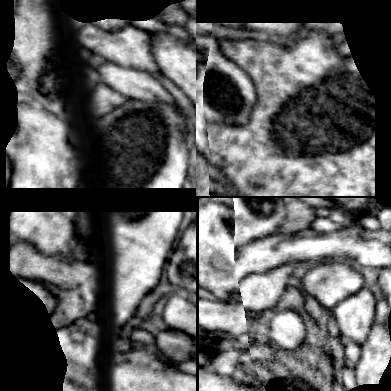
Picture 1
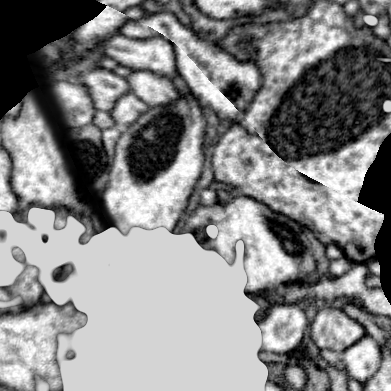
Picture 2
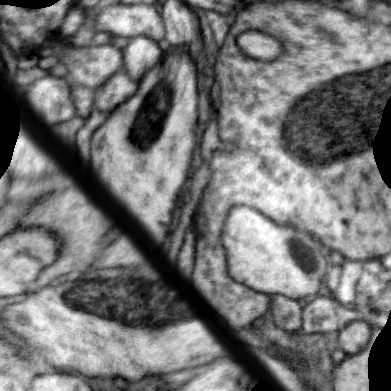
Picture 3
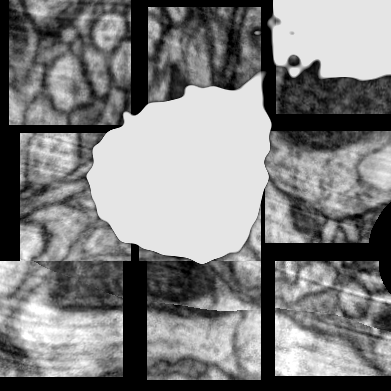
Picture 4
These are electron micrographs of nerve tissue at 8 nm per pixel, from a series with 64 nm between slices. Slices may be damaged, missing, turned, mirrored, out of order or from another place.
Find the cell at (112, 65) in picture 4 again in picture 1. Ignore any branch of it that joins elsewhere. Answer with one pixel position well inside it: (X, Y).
(105, 99)

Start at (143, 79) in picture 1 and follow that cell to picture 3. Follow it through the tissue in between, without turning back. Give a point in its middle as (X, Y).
(142, 56)

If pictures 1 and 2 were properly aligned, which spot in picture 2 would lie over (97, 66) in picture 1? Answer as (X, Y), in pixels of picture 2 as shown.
(129, 77)

